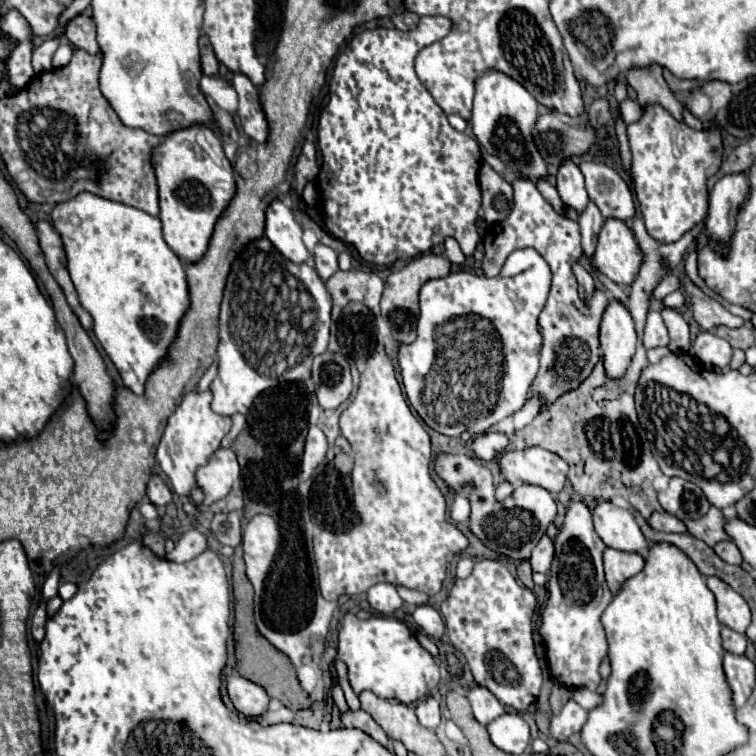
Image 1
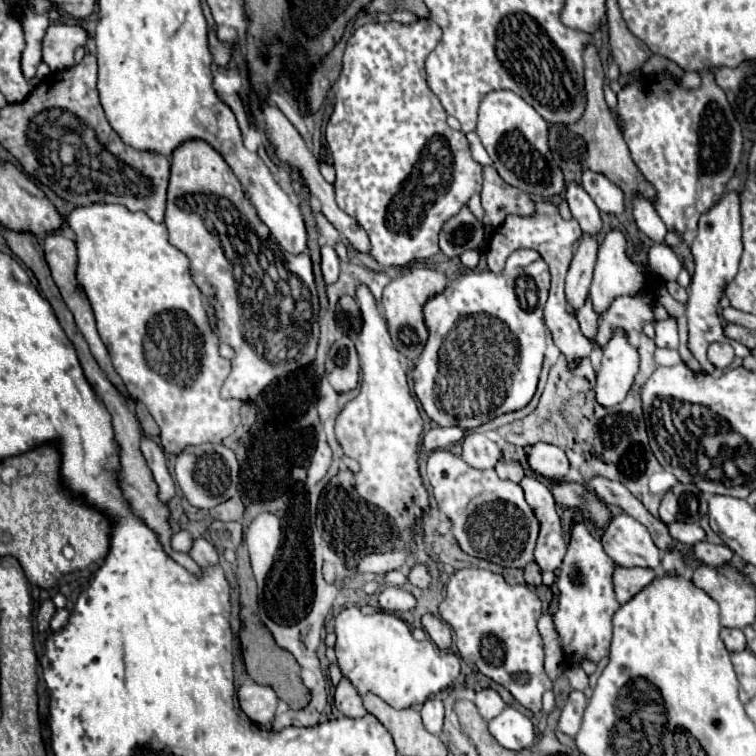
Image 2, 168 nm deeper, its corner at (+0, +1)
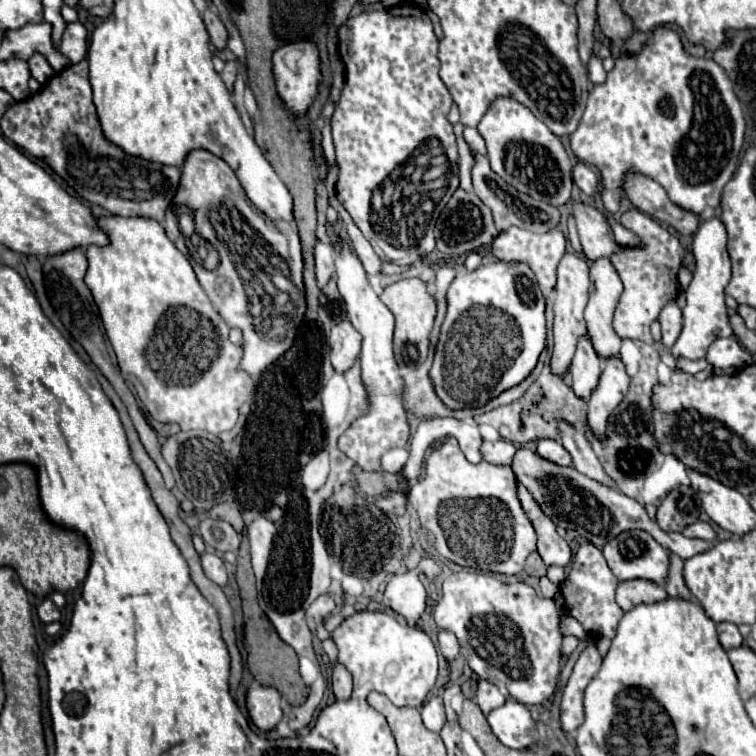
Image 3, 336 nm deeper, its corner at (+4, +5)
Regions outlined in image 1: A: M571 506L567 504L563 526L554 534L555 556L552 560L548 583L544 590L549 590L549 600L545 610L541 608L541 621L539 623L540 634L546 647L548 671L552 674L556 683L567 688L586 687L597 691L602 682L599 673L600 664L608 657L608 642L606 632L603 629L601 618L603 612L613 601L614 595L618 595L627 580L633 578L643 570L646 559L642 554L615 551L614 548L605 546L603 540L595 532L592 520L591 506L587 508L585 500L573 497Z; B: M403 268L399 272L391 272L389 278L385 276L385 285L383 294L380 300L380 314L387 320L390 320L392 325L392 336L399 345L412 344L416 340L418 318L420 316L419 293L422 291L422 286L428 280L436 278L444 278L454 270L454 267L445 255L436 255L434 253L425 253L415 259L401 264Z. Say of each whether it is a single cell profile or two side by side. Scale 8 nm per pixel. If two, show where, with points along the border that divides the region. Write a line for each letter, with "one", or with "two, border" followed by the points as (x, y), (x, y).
A: two, border (606, 547), (602, 554), (603, 572), (607, 587), (613, 595)
B: one

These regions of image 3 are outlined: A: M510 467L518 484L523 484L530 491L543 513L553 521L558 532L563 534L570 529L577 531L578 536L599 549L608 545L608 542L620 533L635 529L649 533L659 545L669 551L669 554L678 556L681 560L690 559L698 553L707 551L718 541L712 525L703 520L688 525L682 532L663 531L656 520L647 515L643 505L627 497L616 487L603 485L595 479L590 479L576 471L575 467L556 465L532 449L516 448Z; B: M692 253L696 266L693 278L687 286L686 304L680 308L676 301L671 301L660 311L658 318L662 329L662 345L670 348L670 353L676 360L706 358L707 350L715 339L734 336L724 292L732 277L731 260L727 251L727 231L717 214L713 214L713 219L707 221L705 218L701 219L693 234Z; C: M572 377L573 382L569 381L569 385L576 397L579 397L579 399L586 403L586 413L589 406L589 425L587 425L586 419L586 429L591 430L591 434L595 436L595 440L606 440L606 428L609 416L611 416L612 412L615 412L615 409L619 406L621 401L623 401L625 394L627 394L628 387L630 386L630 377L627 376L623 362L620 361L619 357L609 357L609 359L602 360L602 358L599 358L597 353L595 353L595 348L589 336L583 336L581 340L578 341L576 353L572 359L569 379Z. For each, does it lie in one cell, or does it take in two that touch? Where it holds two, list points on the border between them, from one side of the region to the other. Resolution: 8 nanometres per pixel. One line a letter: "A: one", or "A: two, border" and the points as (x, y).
A: two, border (681, 533), (690, 537), (702, 538), (712, 543)
B: two, border (682, 308), (682, 326), (678, 337), (671, 347)
C: two, border (604, 360), (598, 384), (586, 403)

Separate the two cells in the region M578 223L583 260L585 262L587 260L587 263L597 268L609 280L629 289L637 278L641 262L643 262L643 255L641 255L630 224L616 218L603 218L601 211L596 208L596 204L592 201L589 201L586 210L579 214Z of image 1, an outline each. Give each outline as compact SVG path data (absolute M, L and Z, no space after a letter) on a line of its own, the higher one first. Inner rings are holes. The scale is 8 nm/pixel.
M589 201L585 211L578 217L580 227L581 246L583 249L583 260L591 263L596 250L599 233L603 229L606 218L603 218L596 204Z
M616 218L606 219L590 264L609 280L629 289L641 262L643 255L630 224Z

